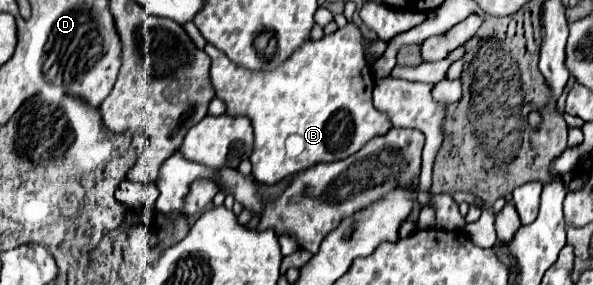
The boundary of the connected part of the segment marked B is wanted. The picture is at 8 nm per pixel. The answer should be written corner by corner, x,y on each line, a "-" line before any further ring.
346,24
344,28
336,30
330,36
324,36
318,42
308,40
300,50
296,50
296,54
292,54
292,58
288,58
288,62
284,62
284,66
280,66
280,70
274,70
272,74
252,74
242,66
230,62
230,58
226,58
226,54
212,44
206,44
204,52
212,60
210,68
212,86
216,88
216,96
226,102
228,114
248,116
252,120
254,154
250,162
252,162
252,174
262,184
272,186
288,178
290,174
306,170
314,164
348,158
356,154
368,140
384,136
392,128
388,114
378,112
372,106
374,78
364,58
362,32
354,24

